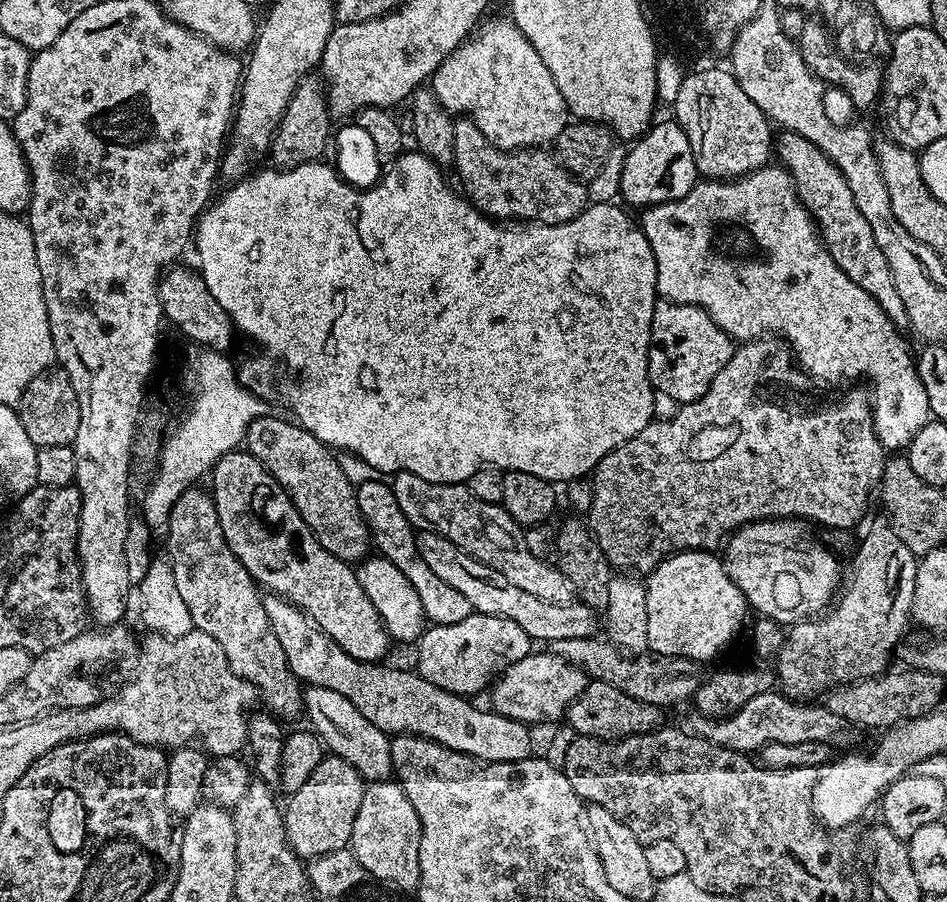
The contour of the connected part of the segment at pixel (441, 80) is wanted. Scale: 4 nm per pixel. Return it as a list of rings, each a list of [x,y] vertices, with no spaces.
[[[511,18],[486,20],[436,67],[430,77],[432,93],[449,114],[474,114],[475,119],[483,125],[488,142],[495,148],[515,150],[544,146],[547,140],[548,143],[555,141],[556,135],[570,122],[562,90],[558,90],[554,78],[550,78],[550,70],[546,70],[546,62],[538,58],[538,50],[534,50],[532,43],[524,37],[522,30],[518,30]]]

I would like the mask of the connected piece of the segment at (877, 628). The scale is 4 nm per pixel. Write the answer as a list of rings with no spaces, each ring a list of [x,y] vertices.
[[[883,523],[874,525],[872,532],[865,534],[864,545],[857,550],[852,562],[852,581],[848,589],[846,584],[839,593],[838,602],[833,603],[819,618],[801,620],[787,629],[782,646],[774,657],[774,671],[779,691],[788,699],[808,702],[816,698],[812,696],[819,692],[828,694],[845,684],[870,680],[873,676],[883,676],[889,671],[892,651],[912,620],[918,557],[912,553],[910,546],[906,546],[906,542],[902,542],[902,538],[898,538],[891,523]]]

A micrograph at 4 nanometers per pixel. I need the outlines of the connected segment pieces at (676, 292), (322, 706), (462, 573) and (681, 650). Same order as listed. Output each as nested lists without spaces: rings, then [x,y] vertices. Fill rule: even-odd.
[[[765,166],[735,178],[704,178],[682,198],[665,204],[654,204],[650,208],[643,209],[641,216],[644,217],[639,217],[638,224],[643,228],[656,259],[656,291],[663,299],[673,300],[676,304],[697,304],[700,308],[704,308],[714,318],[716,325],[736,342],[753,339],[762,330],[783,329],[788,336],[792,336],[794,339],[806,370],[820,373],[820,376],[838,377],[843,374],[856,376],[856,372],[872,372],[872,380],[876,380],[876,400],[872,407],[872,425],[878,434],[880,444],[885,450],[907,449],[914,434],[918,434],[918,430],[922,430],[922,426],[926,426],[930,419],[926,386],[920,381],[914,352],[908,349],[907,342],[896,333],[898,328],[894,321],[880,307],[877,307],[876,299],[866,290],[862,290],[862,286],[858,286],[853,280],[848,279],[848,275],[840,269],[838,262],[834,262],[834,258],[828,253],[828,247],[820,239],[820,233],[811,214],[804,209],[804,203],[798,198],[790,174],[783,166],[772,167]]]
[[[317,684],[304,688],[304,706],[306,716],[312,719],[311,727],[320,737],[325,749],[331,755],[342,758],[358,770],[365,782],[386,780],[393,775],[392,741],[389,733],[374,726],[350,702],[350,698],[342,698],[338,690],[326,690]]]
[[[420,532],[416,537],[416,545],[426,566],[430,566],[430,570],[434,570],[434,574],[438,574],[438,578],[442,578],[446,586],[454,586],[458,594],[463,594],[466,602],[470,602],[470,606],[479,615],[510,618],[510,622],[518,622],[518,626],[526,630],[526,634],[533,642],[540,640],[551,642],[562,638],[586,638],[597,635],[597,613],[585,604],[579,602],[555,604],[542,598],[534,598],[534,594],[514,586],[514,582],[509,582],[503,574],[498,574],[498,570],[478,562],[478,558],[466,554],[458,546],[454,546],[454,542],[450,542],[437,532]]]
[[[708,550],[673,552],[647,577],[646,634],[648,647],[657,656],[685,656],[687,660],[712,660],[736,635],[750,613],[748,599],[728,576],[724,561]]]

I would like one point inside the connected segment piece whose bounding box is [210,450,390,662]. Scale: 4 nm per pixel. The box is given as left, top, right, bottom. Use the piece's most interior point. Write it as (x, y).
(261, 525)

